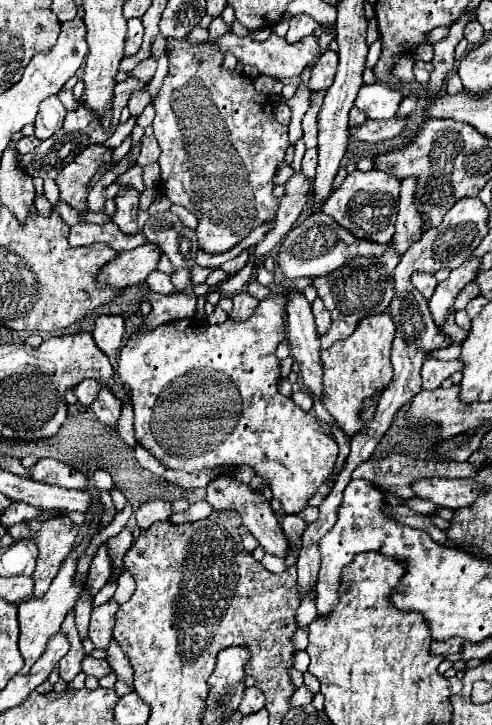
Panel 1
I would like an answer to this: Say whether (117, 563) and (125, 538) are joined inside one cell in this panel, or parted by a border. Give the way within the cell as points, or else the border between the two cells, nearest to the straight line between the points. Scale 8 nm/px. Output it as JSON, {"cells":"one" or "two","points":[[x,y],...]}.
{"cells":"one","points":[[117,551]]}

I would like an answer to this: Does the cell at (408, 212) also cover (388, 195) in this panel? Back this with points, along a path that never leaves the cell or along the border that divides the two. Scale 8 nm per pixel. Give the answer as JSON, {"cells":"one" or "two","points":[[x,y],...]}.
{"cells":"two","points":[[393,240],[393,236],[395,233],[395,222],[397,219],[401,180]]}

